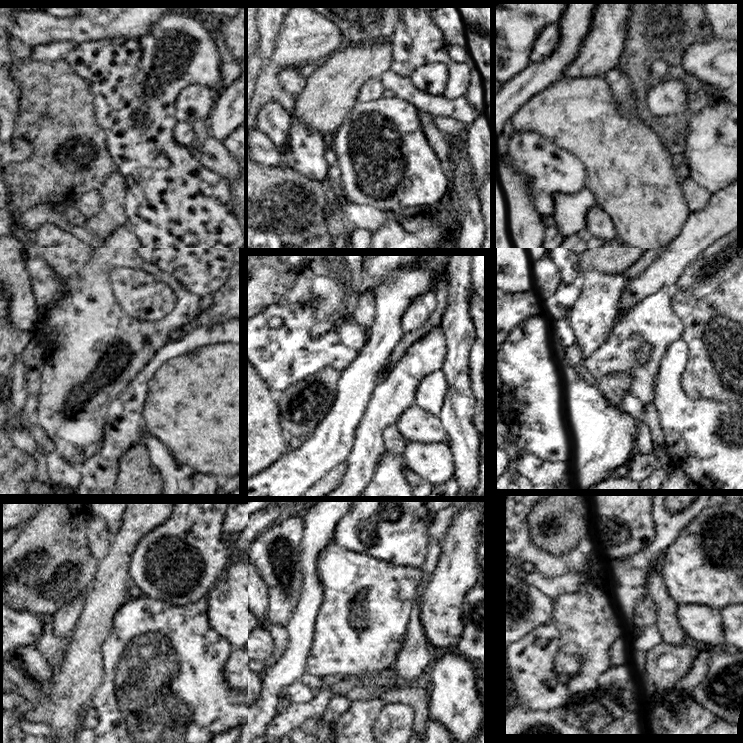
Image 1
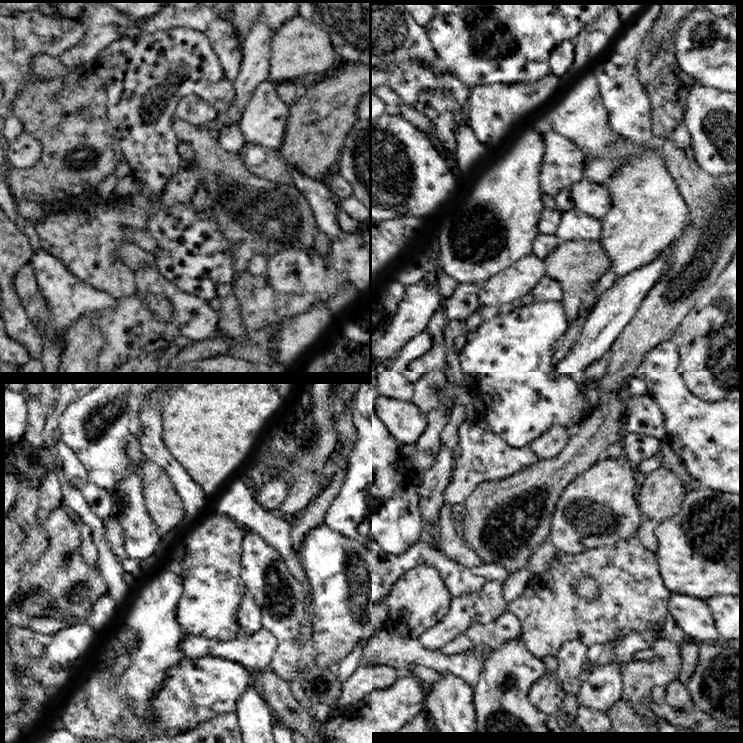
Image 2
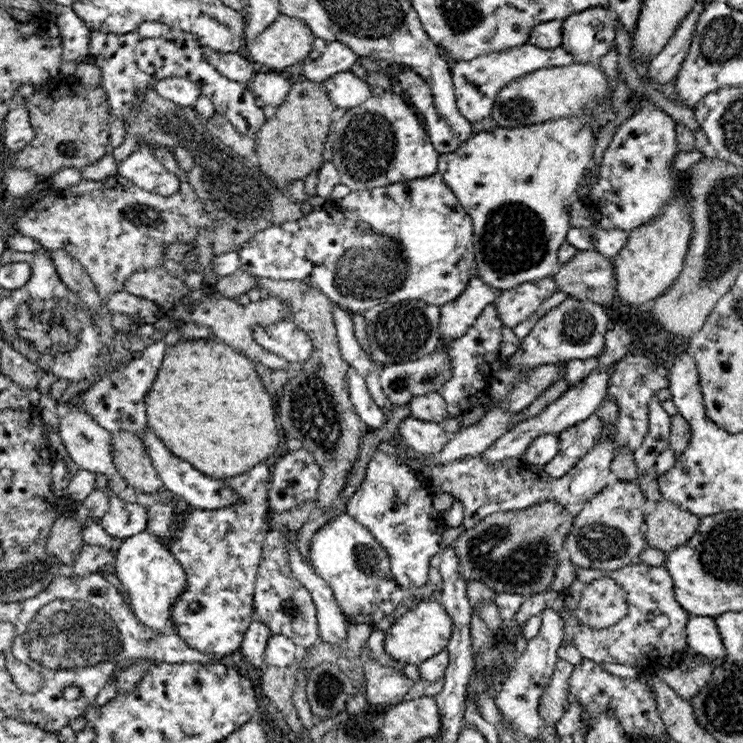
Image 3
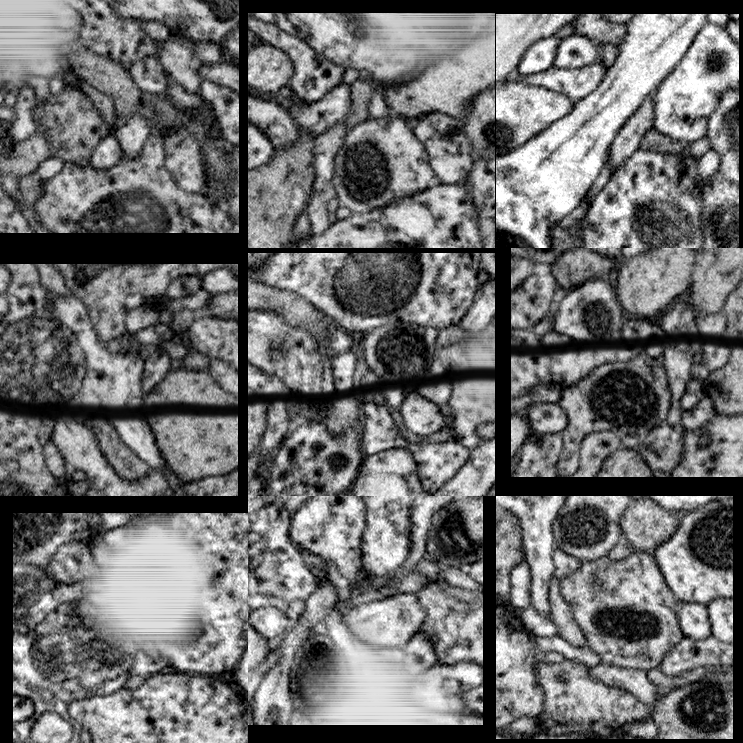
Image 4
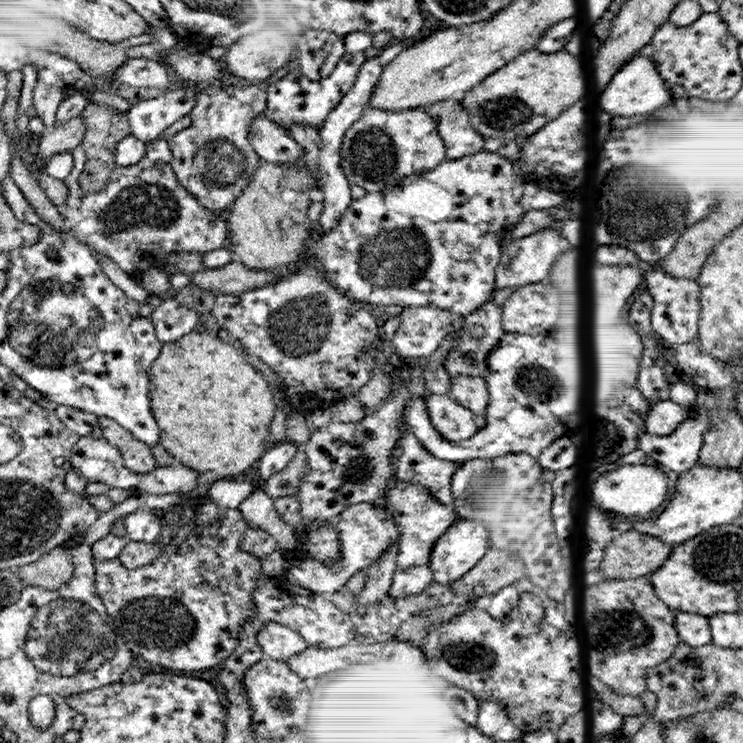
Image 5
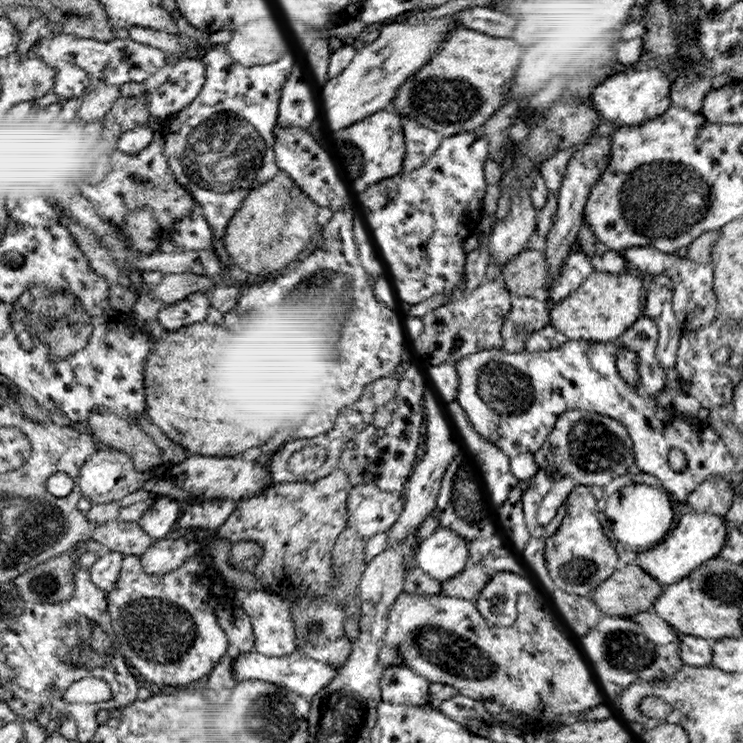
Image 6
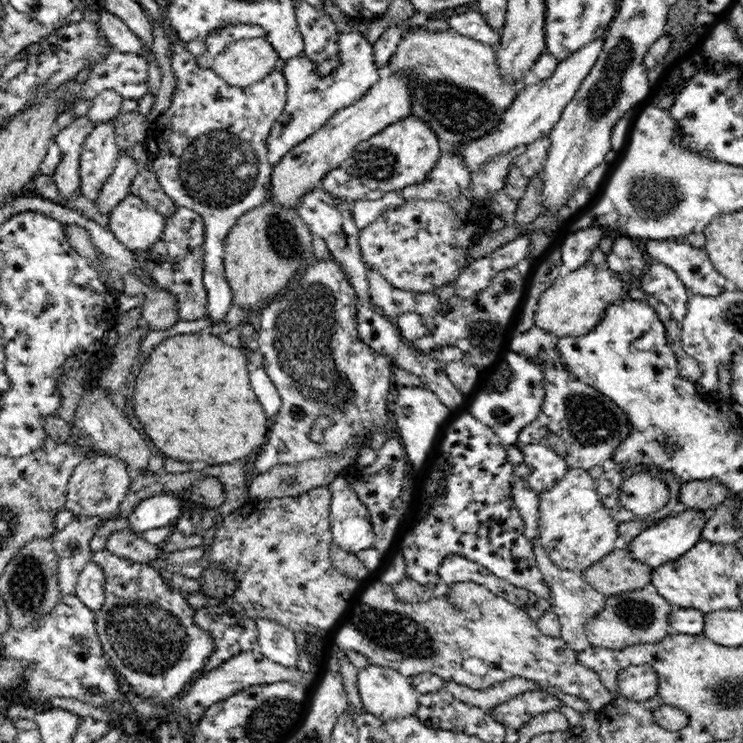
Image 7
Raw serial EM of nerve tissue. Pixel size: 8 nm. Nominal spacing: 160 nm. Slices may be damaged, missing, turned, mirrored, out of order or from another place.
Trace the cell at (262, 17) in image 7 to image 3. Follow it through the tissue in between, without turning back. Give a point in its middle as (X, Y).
(177, 1)

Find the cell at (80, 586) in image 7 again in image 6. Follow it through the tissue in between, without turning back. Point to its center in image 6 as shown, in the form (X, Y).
(105, 572)

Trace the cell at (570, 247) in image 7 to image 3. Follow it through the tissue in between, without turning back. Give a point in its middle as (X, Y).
(578, 329)

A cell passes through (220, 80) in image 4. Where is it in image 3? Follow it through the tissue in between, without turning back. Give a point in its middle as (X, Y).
(272, 88)

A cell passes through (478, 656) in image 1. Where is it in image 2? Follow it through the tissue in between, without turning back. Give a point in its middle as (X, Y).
(484, 608)

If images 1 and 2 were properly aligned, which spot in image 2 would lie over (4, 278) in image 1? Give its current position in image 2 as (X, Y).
(14, 288)

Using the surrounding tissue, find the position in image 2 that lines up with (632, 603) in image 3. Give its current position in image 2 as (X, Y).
(620, 585)

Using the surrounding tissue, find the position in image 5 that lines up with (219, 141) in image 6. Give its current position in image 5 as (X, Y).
(213, 152)

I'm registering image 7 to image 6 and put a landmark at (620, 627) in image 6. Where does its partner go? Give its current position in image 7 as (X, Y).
(621, 598)

